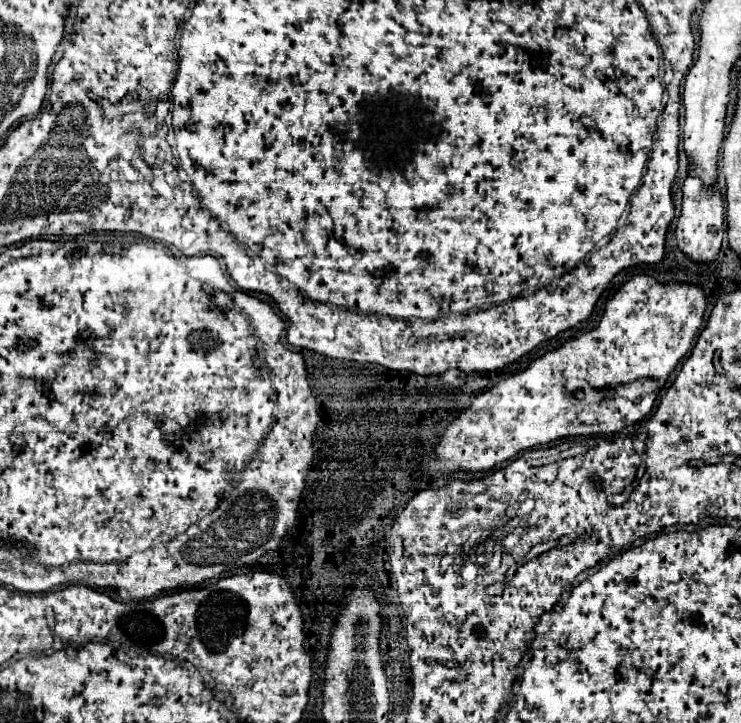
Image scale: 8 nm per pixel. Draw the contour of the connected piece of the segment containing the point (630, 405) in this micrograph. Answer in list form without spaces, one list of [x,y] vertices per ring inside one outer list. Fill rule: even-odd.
[[[648,273],[631,277],[611,297],[607,311],[597,329],[582,333],[555,351],[535,359],[525,371],[515,373],[495,387],[483,391],[445,431],[439,447],[431,453],[423,471],[429,477],[449,471],[481,471],[491,469],[519,451],[535,449],[543,443],[573,435],[607,435],[617,433],[625,425],[641,421],[657,399],[657,391],[637,401],[619,397],[617,393],[601,399],[597,409],[583,403],[583,391],[567,393],[565,381],[571,377],[585,379],[591,387],[615,387],[623,381],[653,377],[659,387],[665,385],[677,363],[691,349],[701,329],[707,295],[701,285],[669,281],[661,283]],[[629,313],[627,317],[623,317]],[[619,319],[633,319],[625,327]]]

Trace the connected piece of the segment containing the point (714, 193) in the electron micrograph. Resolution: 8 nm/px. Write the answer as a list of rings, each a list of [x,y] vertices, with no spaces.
[[[687,175],[683,187],[683,211],[677,221],[677,245],[683,253],[687,253],[695,261],[713,261],[721,249],[723,233],[725,233],[725,197],[717,183],[703,185],[697,175]]]

